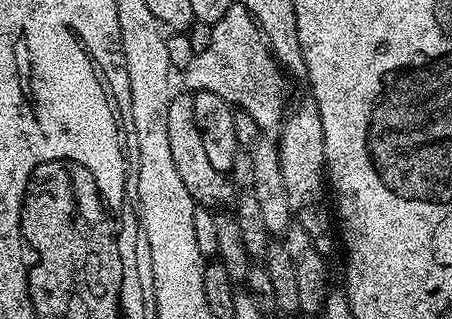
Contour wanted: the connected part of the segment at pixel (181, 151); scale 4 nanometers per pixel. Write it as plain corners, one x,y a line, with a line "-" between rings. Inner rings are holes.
174,93
170,97
167,114
167,139
170,140
171,158
175,161
175,168
183,186
191,194
194,203
200,207
218,208
230,205
235,198
235,188
232,181
208,161
204,150
202,134
199,133
198,122
195,120
193,96
190,93

